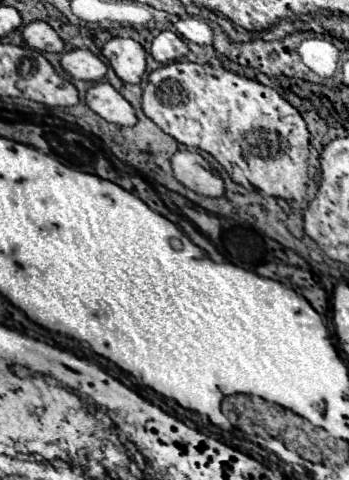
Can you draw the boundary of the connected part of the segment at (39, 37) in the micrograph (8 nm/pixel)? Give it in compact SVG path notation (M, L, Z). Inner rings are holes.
M32 21L30 25L24 27L22 35L24 35L24 41L38 51L60 53L64 49L64 41L46 21Z

